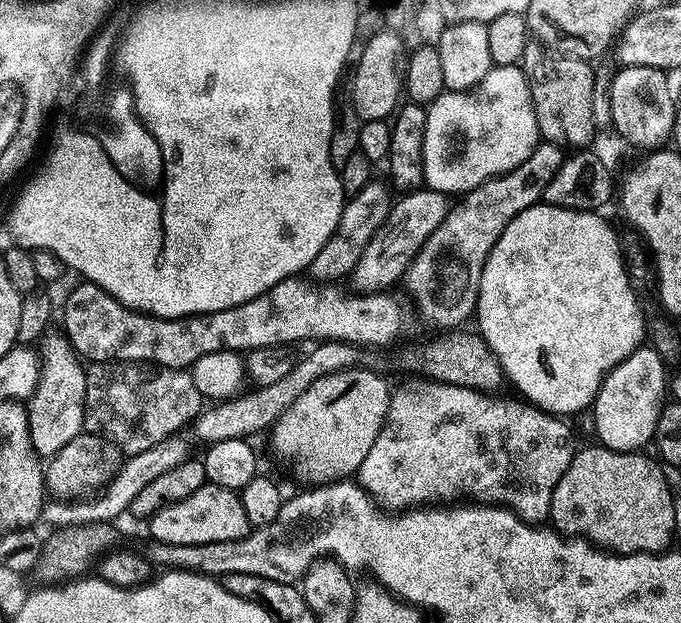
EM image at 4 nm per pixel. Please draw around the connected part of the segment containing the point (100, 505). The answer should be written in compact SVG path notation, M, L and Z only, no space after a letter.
M177 434L158 442L158 446L150 446L150 450L142 450L138 454L128 456L118 469L117 474L95 498L77 499L65 502L53 499L45 503L42 513L43 523L52 524L53 529L69 528L72 524L103 524L115 521L115 516L127 513L134 502L134 494L139 494L154 478L166 474L166 470L174 470L174 466L182 466L190 458L188 440L184 434Z

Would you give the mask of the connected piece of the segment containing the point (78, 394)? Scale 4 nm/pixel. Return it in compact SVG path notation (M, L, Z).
M60 330L45 332L44 339L38 344L38 355L40 357L38 386L26 404L30 442L34 442L34 450L39 456L51 458L82 432L86 402L86 368L67 336Z

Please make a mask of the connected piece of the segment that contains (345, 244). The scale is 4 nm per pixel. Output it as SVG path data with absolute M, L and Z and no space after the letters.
M369 182L345 203L342 218L338 218L335 234L328 239L326 246L322 246L322 250L318 250L318 258L314 258L314 262L310 262L306 270L307 275L315 283L332 286L340 282L336 280L347 281L354 266L358 266L358 258L362 258L362 250L366 250L370 238L374 238L376 231L386 222L394 203L394 196L387 183L384 183L385 185L376 183Z

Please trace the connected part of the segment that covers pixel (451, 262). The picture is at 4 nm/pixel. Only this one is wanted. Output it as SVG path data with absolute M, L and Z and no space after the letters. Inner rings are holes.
M541 142L526 162L504 176L495 176L482 186L463 193L457 199L460 201L449 207L438 230L426 238L422 250L418 250L404 273L403 283L408 284L409 294L416 299L416 308L422 319L429 320L436 330L456 330L473 319L482 270L490 250L494 250L494 242L502 238L502 230L506 230L522 210L541 203L550 178L558 174L565 159L566 152L561 145Z

